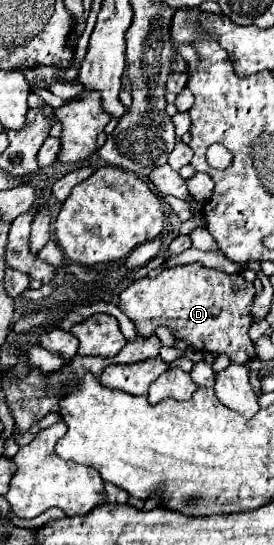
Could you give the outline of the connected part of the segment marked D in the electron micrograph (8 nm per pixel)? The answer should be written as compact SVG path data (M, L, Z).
M200 263L176 265L164 269L154 279L134 281L120 293L120 309L134 321L136 331L148 337L158 325L176 329L176 337L184 339L190 347L208 353L226 353L230 361L244 365L256 357L254 343L248 337L252 317L248 307L254 299L254 285L248 283L240 273L224 273L208 269Z

